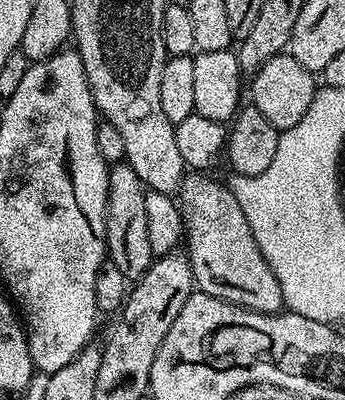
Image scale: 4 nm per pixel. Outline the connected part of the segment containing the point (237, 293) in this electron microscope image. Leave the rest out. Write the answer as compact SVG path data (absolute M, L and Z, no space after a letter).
M202 173L187 174L179 186L178 201L183 216L184 243L188 245L186 256L190 260L195 286L203 293L214 298L222 298L245 309L256 310L258 313L277 313L283 308L283 293L280 291L279 280L263 259L262 252L252 236L252 229L241 210L229 186L206 178Z

